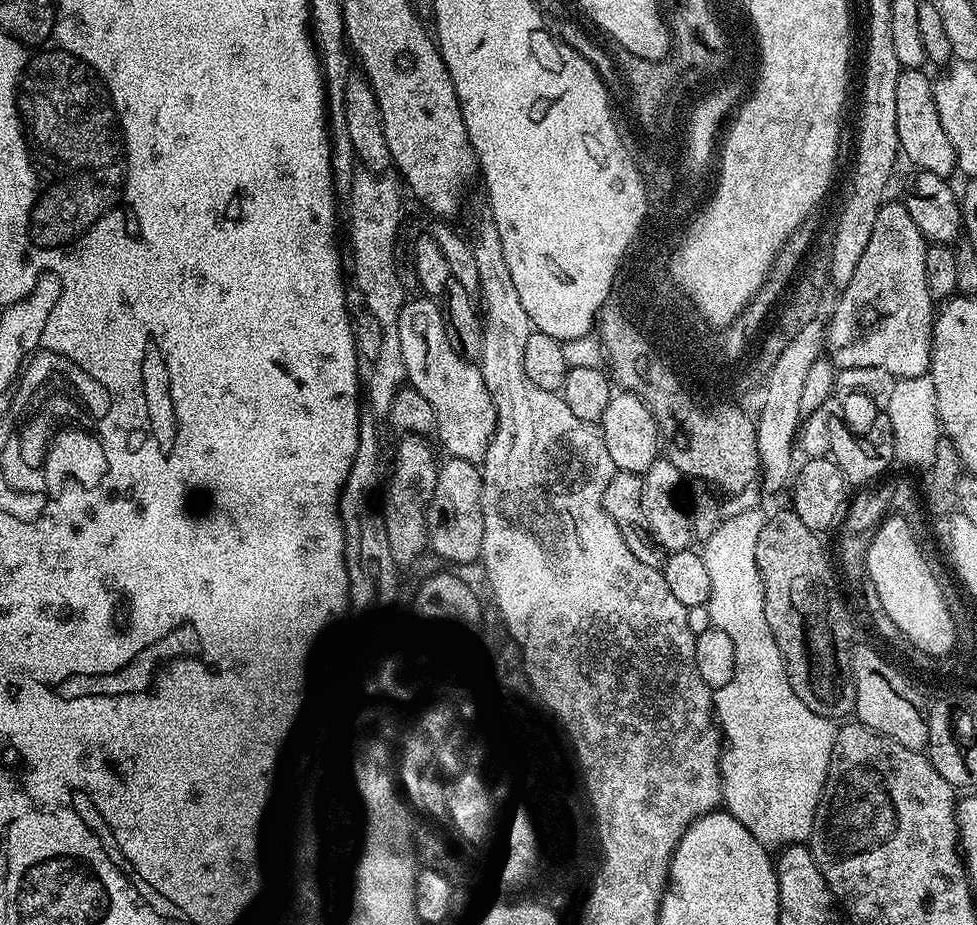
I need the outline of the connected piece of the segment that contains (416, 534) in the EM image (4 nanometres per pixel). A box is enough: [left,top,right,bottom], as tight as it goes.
[382,434,438,565]

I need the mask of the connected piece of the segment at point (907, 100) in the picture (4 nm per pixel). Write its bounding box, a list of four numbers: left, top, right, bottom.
[898,68,958,178]

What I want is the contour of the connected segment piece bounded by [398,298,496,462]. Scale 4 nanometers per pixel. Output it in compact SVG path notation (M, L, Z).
M412 298L405 299L400 317L398 318L398 338L402 342L402 362L406 366L406 380L411 387L418 390L418 394L422 394L422 398L426 398L426 402L430 402L430 406L434 406L434 418L436 419L435 435L440 436L440 440L444 443L445 453L449 457L456 457L458 459L468 459L473 462L483 461L488 444L492 441L492 435L496 433L496 406L492 401L490 390L486 386L484 376L480 372L479 363L467 360L465 356L460 356L454 350L454 346L450 346L450 338L444 329L444 315L440 313L440 304L432 298L419 298L420 300L412 300Z

